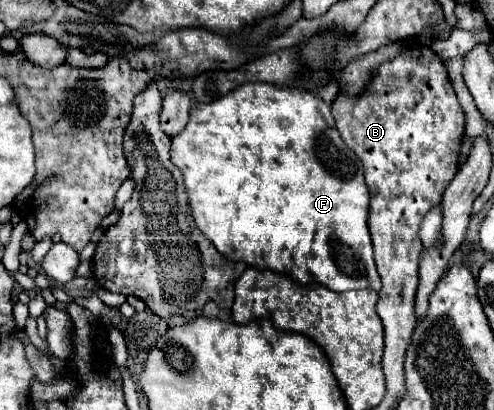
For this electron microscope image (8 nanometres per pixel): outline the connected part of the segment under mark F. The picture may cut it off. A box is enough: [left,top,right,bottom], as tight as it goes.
[170,82,382,292]

